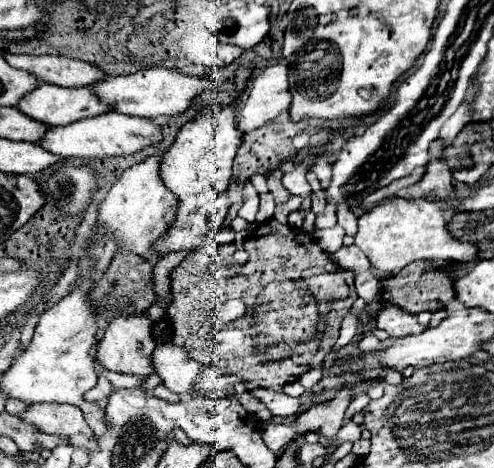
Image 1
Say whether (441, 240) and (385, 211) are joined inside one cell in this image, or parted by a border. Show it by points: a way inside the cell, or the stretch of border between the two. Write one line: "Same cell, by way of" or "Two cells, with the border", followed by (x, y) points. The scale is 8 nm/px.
Same cell, by way of (414, 225)

